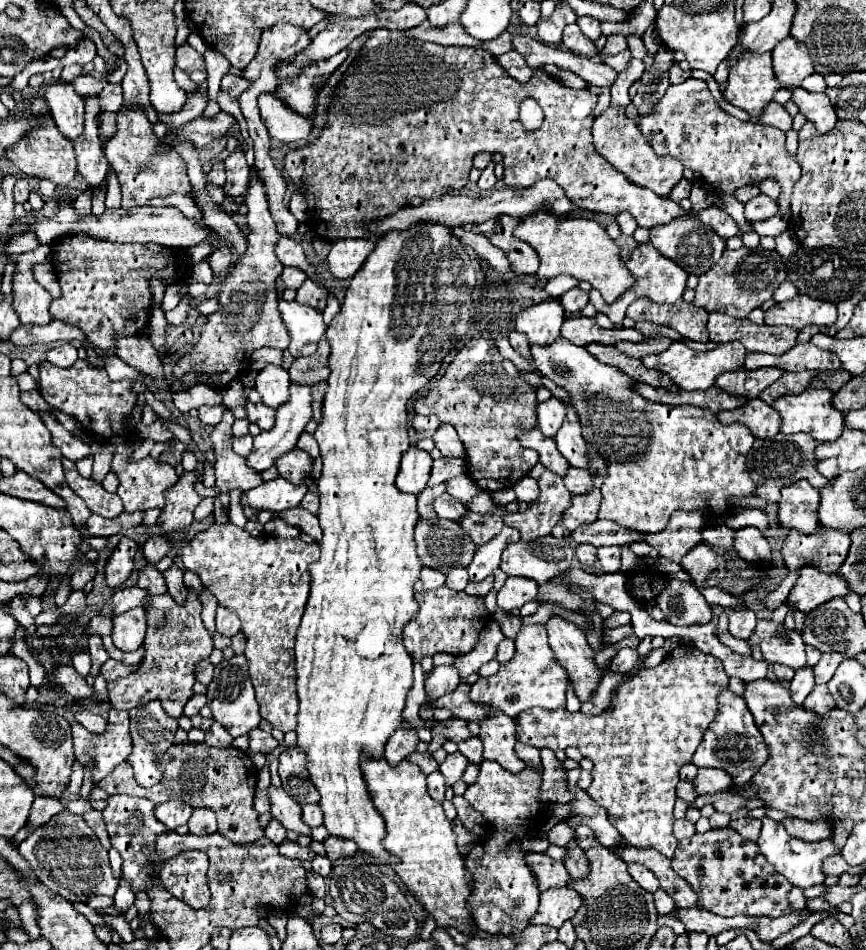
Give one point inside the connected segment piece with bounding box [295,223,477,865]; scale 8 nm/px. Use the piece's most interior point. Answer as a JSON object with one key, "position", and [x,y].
{"position":[411,302]}

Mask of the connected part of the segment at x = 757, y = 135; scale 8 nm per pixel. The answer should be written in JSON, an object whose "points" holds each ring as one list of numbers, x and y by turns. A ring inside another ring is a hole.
{"points":[[687,79,681,85,671,85,651,113,639,119,639,129,657,155,681,159,705,183,719,183,723,193,775,179,781,185,781,211,789,209,789,197,801,175,801,167,785,149,785,133,775,127,743,123,731,117,719,107,705,81]]}

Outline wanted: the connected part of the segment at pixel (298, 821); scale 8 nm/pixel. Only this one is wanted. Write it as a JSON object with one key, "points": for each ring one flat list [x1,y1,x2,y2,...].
{"points":[[269,787,269,797,271,797,271,813,285,829,295,831,297,835,311,837,311,827,303,823,301,805,295,799,291,799,283,789,275,787]]}

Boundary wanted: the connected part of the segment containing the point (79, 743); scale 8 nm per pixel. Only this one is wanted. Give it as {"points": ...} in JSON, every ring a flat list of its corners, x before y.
{"points":[[111,709,109,711,109,723,105,733,89,733,81,723,73,721,71,723,71,733,73,733,73,745,75,745,75,757,77,761,85,767,91,765,93,767,93,775,91,781,99,783,101,779,105,779,119,763,127,761,127,757,131,755,131,737,129,737,129,715,127,711,117,711]]}

